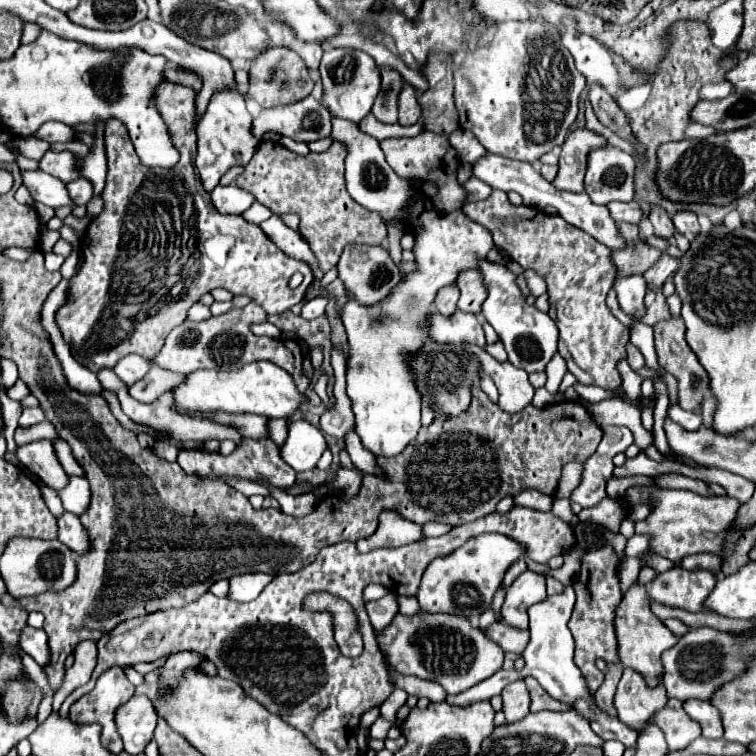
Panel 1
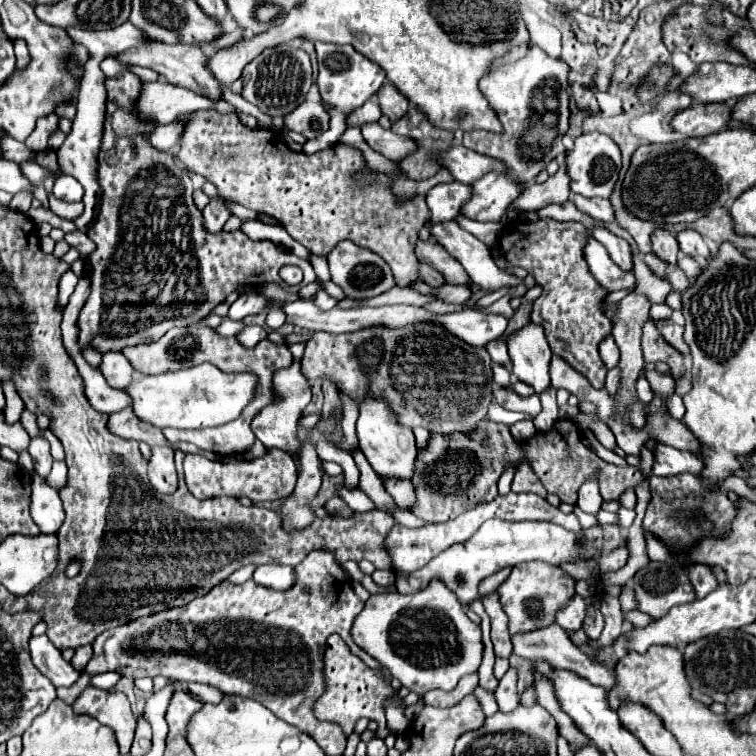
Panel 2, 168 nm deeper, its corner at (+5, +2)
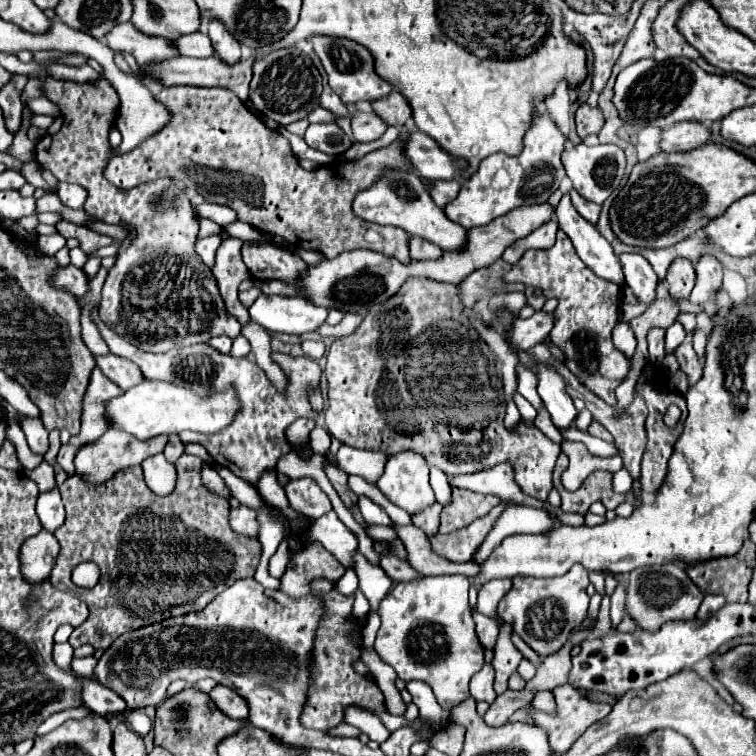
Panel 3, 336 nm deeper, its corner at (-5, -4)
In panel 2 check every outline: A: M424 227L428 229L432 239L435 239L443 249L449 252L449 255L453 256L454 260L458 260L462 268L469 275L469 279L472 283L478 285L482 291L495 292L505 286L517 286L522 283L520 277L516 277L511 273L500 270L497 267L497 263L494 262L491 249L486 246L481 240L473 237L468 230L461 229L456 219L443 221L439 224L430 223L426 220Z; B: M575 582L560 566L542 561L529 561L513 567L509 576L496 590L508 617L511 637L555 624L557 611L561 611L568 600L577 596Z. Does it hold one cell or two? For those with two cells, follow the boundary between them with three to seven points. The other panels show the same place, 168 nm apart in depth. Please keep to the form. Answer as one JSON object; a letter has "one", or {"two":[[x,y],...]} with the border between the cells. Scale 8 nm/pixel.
{"A":"one","B":"one"}

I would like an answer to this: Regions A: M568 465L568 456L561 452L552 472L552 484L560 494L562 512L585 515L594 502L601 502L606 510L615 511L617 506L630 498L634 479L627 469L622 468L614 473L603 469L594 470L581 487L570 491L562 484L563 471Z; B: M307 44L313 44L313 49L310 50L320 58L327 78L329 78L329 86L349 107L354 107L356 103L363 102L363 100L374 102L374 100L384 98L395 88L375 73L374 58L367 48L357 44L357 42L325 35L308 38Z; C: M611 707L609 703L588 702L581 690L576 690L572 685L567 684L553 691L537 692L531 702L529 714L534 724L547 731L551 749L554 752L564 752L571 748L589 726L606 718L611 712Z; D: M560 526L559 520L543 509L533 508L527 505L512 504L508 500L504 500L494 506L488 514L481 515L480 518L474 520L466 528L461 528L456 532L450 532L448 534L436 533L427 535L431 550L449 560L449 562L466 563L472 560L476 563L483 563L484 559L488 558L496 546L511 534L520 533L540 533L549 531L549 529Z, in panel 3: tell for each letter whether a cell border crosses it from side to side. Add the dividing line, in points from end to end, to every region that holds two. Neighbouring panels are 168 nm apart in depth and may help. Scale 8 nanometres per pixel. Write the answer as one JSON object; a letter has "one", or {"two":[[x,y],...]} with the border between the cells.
{"A":{"two":[[613,473],[612,487],[616,491],[624,491],[629,494]]},"B":"one","C":{"two":[[552,691],[551,693],[556,703],[556,710],[553,713],[530,708]]},"D":{"two":[[511,503],[498,516],[472,556],[473,559]]}}

